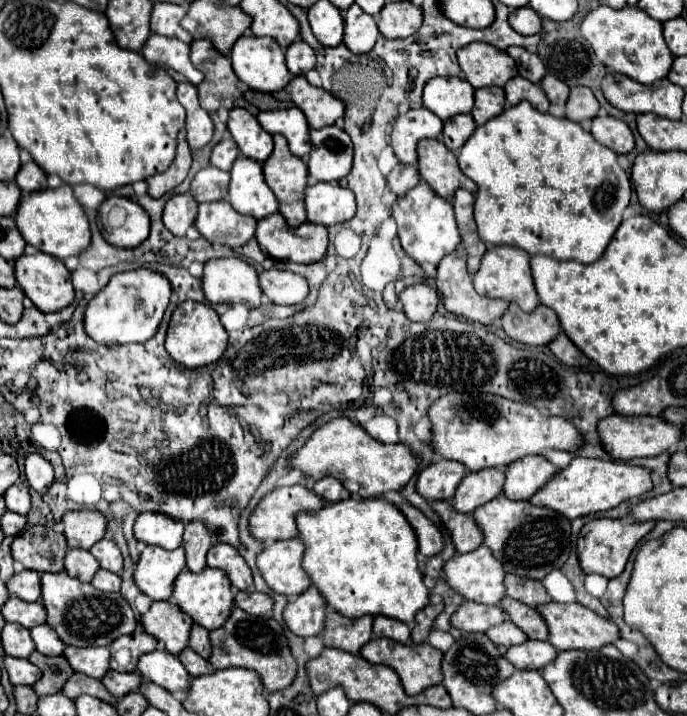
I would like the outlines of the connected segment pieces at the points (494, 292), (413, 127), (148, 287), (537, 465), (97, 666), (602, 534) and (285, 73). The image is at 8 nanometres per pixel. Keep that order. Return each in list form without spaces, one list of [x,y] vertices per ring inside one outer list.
[[[491,246],[481,260],[477,274],[473,276],[473,284],[479,294],[489,296],[489,298],[501,298],[507,302],[515,302],[525,312],[531,312],[539,304],[539,296],[535,292],[531,268],[529,268],[529,254],[523,252],[521,248]]]
[[[421,106],[421,108],[411,108],[407,114],[401,114],[395,124],[393,124],[393,132],[391,132],[391,146],[395,156],[399,158],[399,162],[403,164],[417,164],[417,142],[423,138],[437,138],[443,132],[443,122],[439,116],[435,116],[429,108]]]
[[[147,268],[115,274],[111,282],[89,302],[85,310],[85,330],[97,344],[105,346],[145,342],[157,332],[171,292],[169,280],[163,274]]]
[[[523,456],[505,466],[503,494],[509,500],[529,500],[529,496],[533,496],[537,488],[543,488],[545,482],[557,474],[557,470],[559,468],[555,468],[543,456]]]
[[[85,646],[85,648],[65,648],[63,658],[71,664],[75,672],[83,672],[91,678],[101,680],[105,672],[109,670],[109,650],[97,648],[97,646]]]
[[[593,518],[589,520],[579,534],[577,540],[577,558],[579,558],[579,566],[585,574],[601,574],[605,578],[613,578],[619,576],[625,568],[625,562],[631,554],[631,550],[635,548],[635,544],[647,534],[651,532],[651,528],[655,526],[653,520],[649,522],[641,522],[641,524],[633,524],[629,520],[611,520],[611,518]]]
[[[251,34],[241,36],[231,50],[231,60],[233,60],[233,70],[239,76],[239,80],[259,92],[283,90],[293,78],[285,66],[285,54],[281,46],[273,38],[267,38],[267,36],[251,36]]]

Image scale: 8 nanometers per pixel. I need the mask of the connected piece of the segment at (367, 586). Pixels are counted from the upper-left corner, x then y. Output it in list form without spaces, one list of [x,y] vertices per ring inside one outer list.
[[[347,498],[335,504],[329,504],[317,512],[297,514],[299,538],[305,544],[303,552],[303,570],[309,574],[311,584],[321,592],[325,602],[343,614],[345,618],[369,616],[387,616],[401,620],[405,624],[413,622],[417,610],[429,604],[429,590],[423,584],[423,574],[417,566],[417,538],[401,510],[383,498],[355,500]]]

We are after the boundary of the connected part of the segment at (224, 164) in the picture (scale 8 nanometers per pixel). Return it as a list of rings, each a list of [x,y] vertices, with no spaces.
[[[225,132],[223,140],[211,152],[211,164],[219,170],[231,170],[237,156],[239,156],[239,148],[237,148],[235,140]]]

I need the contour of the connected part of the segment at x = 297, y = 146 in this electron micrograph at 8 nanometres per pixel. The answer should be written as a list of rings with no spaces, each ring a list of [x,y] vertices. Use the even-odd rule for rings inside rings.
[[[299,108],[287,110],[271,110],[259,112],[259,122],[269,134],[283,134],[289,142],[289,148],[295,156],[303,158],[311,152],[311,138],[309,138],[309,124],[305,114]]]

